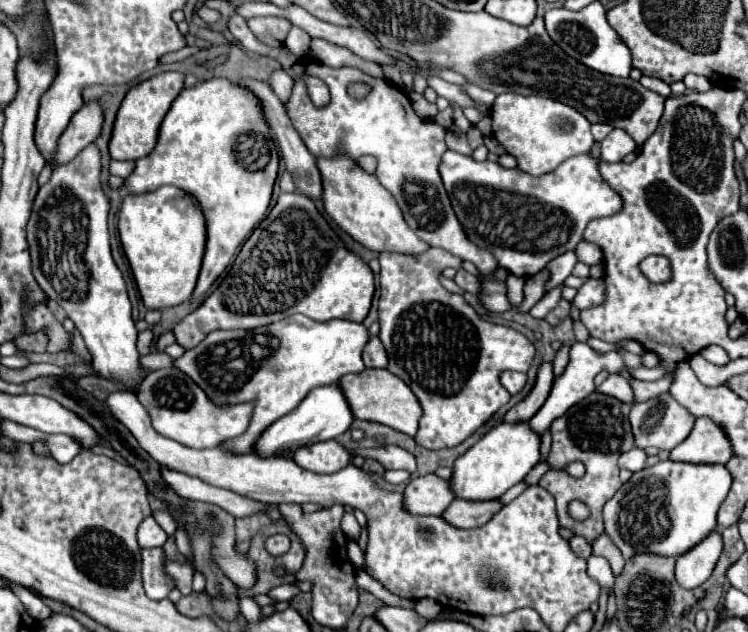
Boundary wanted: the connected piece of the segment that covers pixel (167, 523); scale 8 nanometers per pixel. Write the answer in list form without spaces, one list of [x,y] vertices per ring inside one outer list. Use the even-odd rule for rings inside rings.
[[[167,510],[153,512],[152,516],[168,535],[173,535],[177,531],[176,523]]]

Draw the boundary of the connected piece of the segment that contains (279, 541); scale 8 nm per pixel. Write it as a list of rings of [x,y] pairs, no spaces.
[[[276,534],[276,536],[270,536],[266,540],[266,550],[272,556],[282,556],[284,552],[288,552],[288,548],[290,548],[290,538],[284,534]]]

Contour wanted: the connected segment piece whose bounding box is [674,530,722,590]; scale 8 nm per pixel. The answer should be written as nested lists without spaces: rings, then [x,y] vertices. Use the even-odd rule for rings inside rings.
[[[714,530],[710,536],[706,536],[706,540],[696,544],[696,548],[676,558],[676,570],[674,570],[676,582],[686,590],[704,584],[710,578],[720,558],[720,552],[722,552],[722,538]]]

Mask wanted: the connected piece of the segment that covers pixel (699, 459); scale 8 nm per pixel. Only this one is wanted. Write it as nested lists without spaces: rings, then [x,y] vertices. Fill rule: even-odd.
[[[696,420],[690,436],[668,454],[668,460],[690,464],[726,464],[730,456],[732,448],[728,440],[724,440],[724,432],[720,432],[712,420]]]

